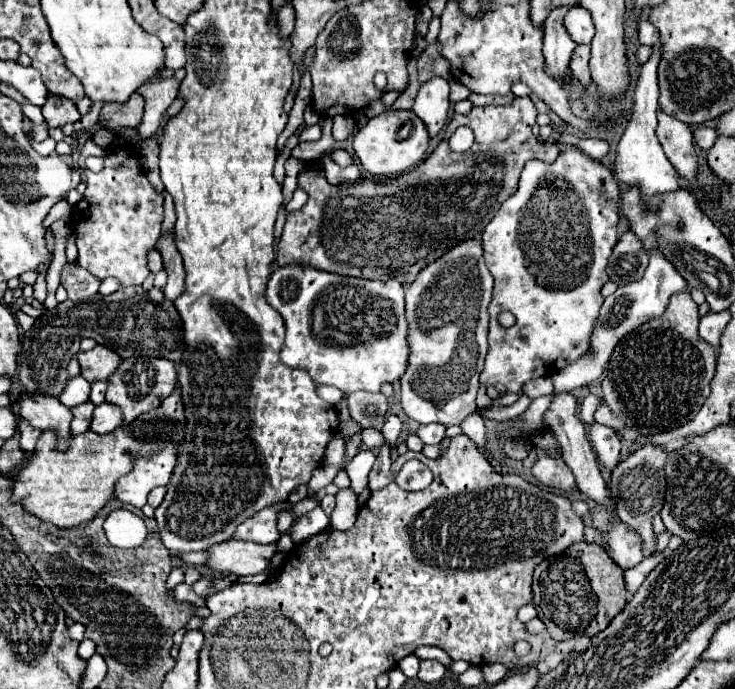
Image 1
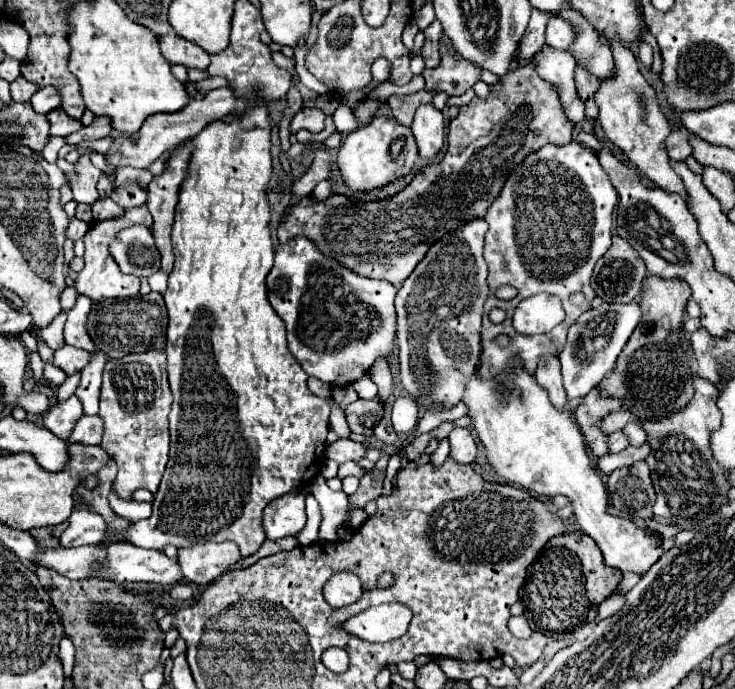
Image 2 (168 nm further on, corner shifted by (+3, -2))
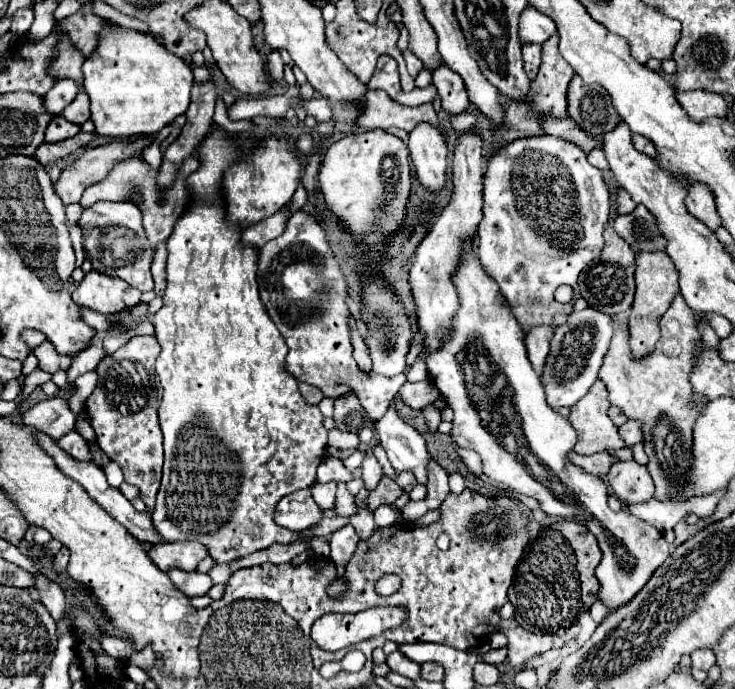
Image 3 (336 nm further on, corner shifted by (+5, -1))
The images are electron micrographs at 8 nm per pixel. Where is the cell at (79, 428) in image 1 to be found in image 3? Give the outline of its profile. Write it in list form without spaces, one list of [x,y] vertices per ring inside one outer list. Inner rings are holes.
[[[54,396],[54,398],[46,398],[44,402],[38,402],[34,408],[24,412],[22,422],[58,440],[70,430],[74,430],[76,412],[70,408],[66,396]]]

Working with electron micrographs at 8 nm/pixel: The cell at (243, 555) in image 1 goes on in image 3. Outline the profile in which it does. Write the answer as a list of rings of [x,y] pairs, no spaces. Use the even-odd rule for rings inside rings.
[[[162,542],[150,550],[150,558],[160,570],[182,568],[194,572],[196,566],[210,556],[210,550],[198,542]]]

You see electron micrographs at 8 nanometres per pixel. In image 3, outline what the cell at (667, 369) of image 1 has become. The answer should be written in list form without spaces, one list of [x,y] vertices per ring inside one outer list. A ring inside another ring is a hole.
[[[640,252],[636,256],[636,296],[634,304],[630,308],[628,318],[628,330],[630,330],[630,350],[636,360],[648,356],[654,352],[654,346],[658,342],[658,322],[662,314],[670,308],[672,300],[680,292],[678,288],[678,270],[672,264],[670,256],[666,252]]]

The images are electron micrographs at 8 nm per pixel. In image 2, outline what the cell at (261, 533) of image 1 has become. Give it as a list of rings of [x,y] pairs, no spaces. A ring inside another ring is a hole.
[[[294,489],[276,501],[270,501],[264,509],[264,531],[266,537],[276,541],[288,535],[298,535],[306,525],[304,499],[306,489]]]

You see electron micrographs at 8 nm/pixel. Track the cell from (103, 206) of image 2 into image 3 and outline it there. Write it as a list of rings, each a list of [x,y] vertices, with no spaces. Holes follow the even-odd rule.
[[[96,202],[86,208],[80,218],[82,232],[86,236],[84,248],[92,258],[92,268],[106,272],[108,276],[120,276],[130,286],[148,292],[154,288],[150,264],[152,264],[152,246],[142,228],[142,212],[136,204],[130,202]]]

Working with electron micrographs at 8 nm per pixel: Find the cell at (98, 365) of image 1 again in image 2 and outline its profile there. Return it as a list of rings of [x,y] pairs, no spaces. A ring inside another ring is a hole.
[[[64,345],[64,347],[56,349],[52,365],[60,367],[66,375],[72,375],[72,373],[82,371],[88,361],[90,361],[90,353],[76,349],[76,347],[70,347],[70,345]]]

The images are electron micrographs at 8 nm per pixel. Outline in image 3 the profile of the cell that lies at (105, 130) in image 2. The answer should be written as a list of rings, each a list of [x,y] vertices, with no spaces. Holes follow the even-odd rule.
[[[78,132],[76,136],[66,138],[62,142],[52,142],[52,144],[44,142],[42,148],[38,148],[38,152],[34,154],[34,158],[38,158],[40,164],[50,166],[58,158],[64,158],[64,156],[68,156],[80,148],[86,148],[94,138],[96,138],[96,132]]]

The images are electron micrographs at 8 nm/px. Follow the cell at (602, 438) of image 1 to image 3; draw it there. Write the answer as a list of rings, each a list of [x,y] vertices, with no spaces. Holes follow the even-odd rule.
[[[628,420],[626,424],[622,424],[618,428],[618,434],[622,436],[624,440],[624,446],[632,446],[632,444],[638,444],[642,442],[642,432],[640,432],[640,424],[634,422],[634,420]]]

